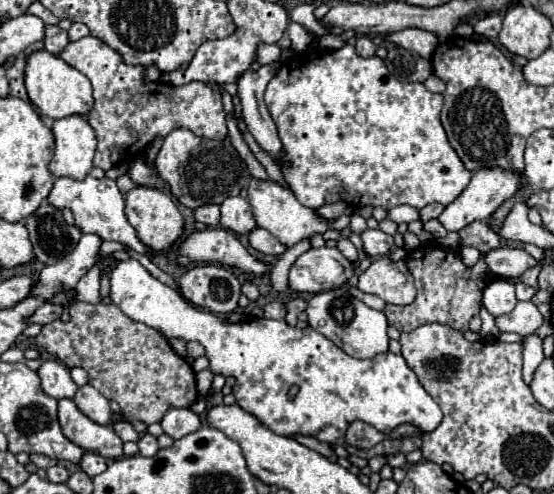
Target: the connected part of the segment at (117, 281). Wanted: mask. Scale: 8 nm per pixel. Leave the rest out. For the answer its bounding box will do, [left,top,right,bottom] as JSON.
[111,258,443,458]

